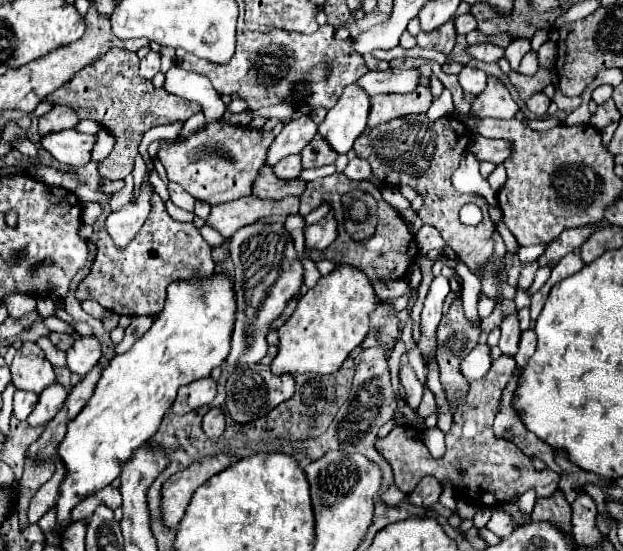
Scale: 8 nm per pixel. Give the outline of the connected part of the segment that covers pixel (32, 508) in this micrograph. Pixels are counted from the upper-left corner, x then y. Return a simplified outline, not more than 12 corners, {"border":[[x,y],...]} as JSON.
{"border":[[56,460],[56,472],[32,498],[28,509],[30,524],[56,505],[59,484],[66,475]]}

